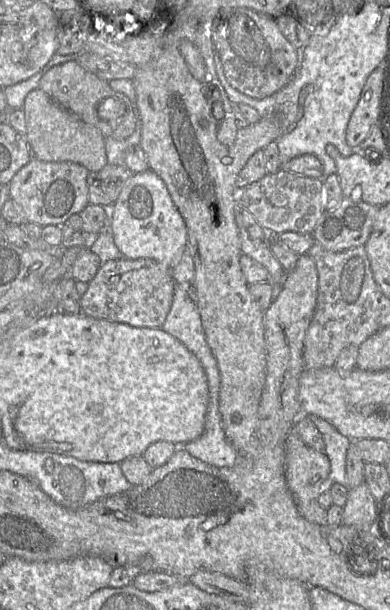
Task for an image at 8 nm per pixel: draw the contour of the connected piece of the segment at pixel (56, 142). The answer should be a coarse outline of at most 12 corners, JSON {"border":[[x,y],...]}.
{"border":[[40,88],[21,110],[37,159],[107,164],[100,130]]}

